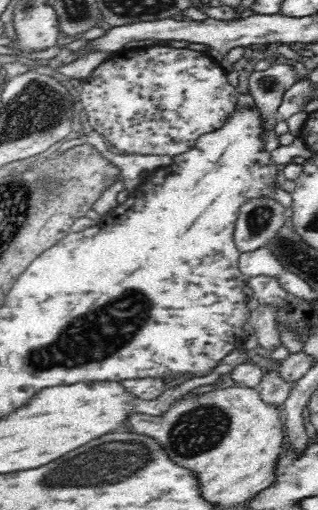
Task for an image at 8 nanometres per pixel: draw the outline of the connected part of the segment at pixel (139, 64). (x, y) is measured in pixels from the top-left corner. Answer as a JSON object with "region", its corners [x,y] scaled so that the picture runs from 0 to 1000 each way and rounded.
{"region":[[[535,88],[384,94],[343,120],[296,135],[270,157],[252,157],[258,176],[242,192],[270,214],[277,243],[371,294],[544,308],[610,286],[623,267],[686,255],[739,210],[752,182],[711,153],[692,125],[654,106],[607,96]]]}

